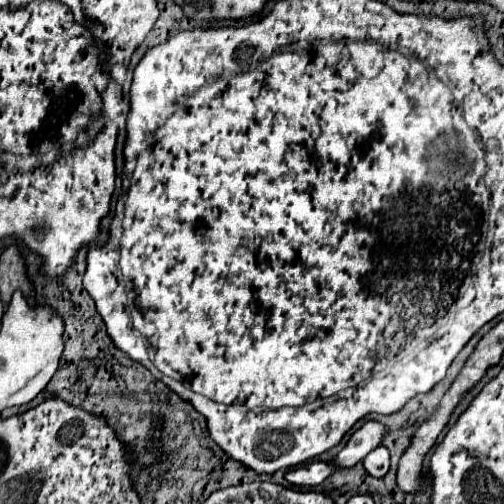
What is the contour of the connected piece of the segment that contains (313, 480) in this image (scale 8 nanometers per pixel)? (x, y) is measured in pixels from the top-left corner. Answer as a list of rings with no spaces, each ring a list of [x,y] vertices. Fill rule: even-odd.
[[[314,460],[314,462],[306,464],[306,466],[288,470],[286,480],[290,484],[296,484],[296,486],[316,486],[316,484],[322,484],[332,472],[334,472],[334,466],[330,462]]]

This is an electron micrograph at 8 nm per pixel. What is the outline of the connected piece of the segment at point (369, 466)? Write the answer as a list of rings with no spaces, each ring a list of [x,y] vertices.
[[[378,446],[364,458],[364,468],[374,478],[384,478],[390,468],[390,452],[386,446]]]

